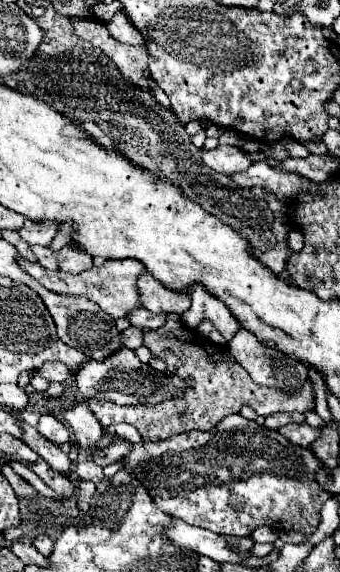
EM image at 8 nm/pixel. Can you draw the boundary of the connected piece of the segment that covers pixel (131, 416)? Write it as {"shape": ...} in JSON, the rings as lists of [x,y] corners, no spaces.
{"shape":[[[167,315],[167,321],[157,331],[143,331],[143,345],[151,351],[153,357],[161,357],[167,365],[165,375],[177,375],[185,381],[185,389],[181,395],[165,399],[159,405],[117,405],[111,401],[99,401],[89,399],[89,409],[97,417],[97,421],[107,427],[111,423],[129,423],[133,425],[143,439],[149,441],[163,441],[171,435],[189,433],[189,431],[211,431],[223,417],[231,413],[239,413],[243,405],[249,405],[255,409],[257,415],[267,417],[277,411],[285,413],[307,413],[315,409],[315,393],[313,383],[305,381],[303,389],[295,395],[283,395],[277,389],[261,387],[253,383],[249,373],[239,367],[239,363],[231,357],[227,345],[215,345],[207,337],[199,335],[197,331],[191,331],[187,325],[183,325],[179,315]]]}

